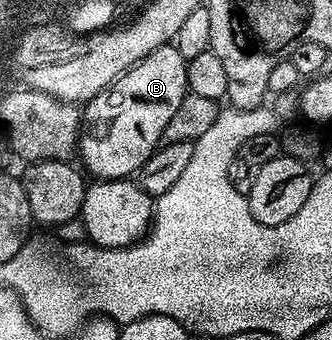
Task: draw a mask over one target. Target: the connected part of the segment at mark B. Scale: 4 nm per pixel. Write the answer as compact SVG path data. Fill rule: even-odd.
M173 43L164 44L85 105L76 152L82 155L81 167L90 171L95 181L133 177L133 172L137 173L163 143L164 126L168 126L176 106L188 95L186 61Z

